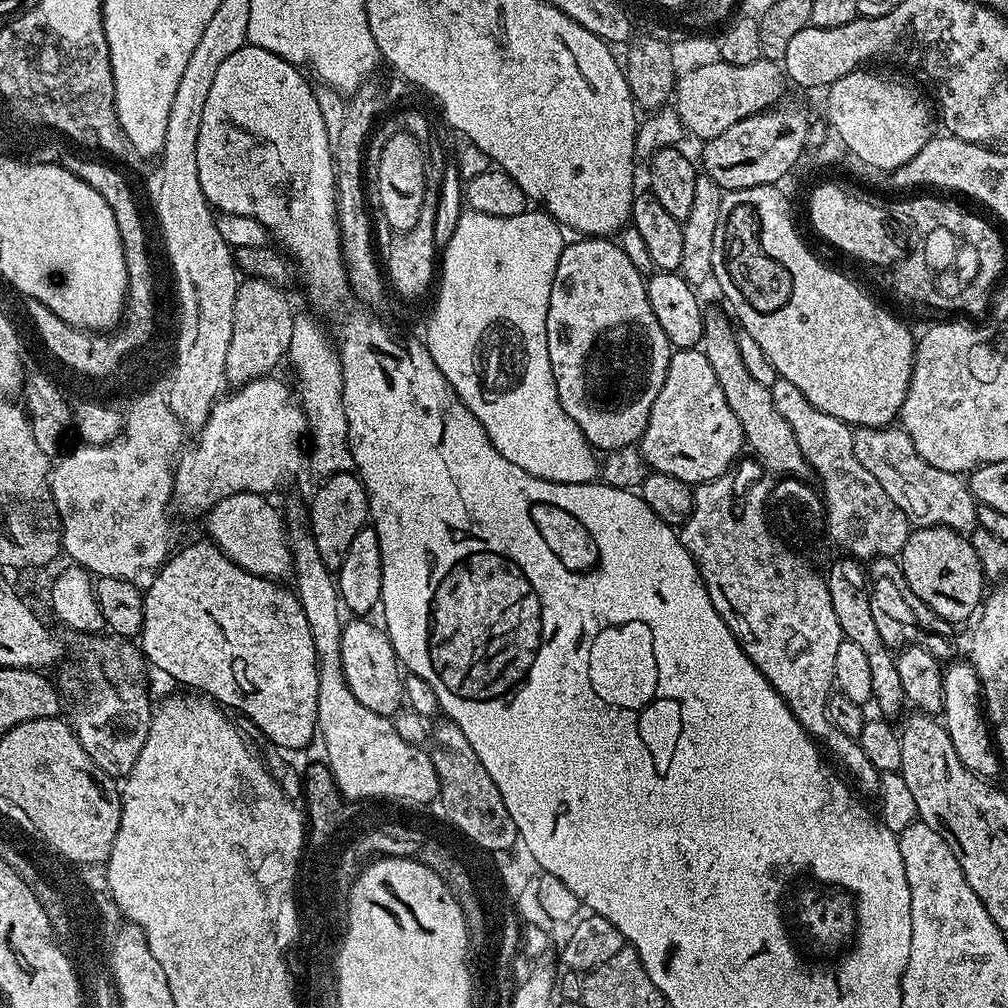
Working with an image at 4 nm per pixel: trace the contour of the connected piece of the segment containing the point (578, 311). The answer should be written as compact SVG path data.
M595 242L589 243L588 248L573 247L564 260L562 270L558 274L558 282L554 290L552 303L552 329L550 330L550 358L554 362L554 374L558 374L558 386L562 390L562 398L566 402L566 410L574 414L574 422L590 434L594 446L600 448L601 453L609 457L629 452L635 448L643 449L648 443L648 435L652 429L652 419L656 413L658 402L662 402L662 394L666 394L666 386L670 386L672 366L674 363L674 349L670 338L666 338L666 330L662 330L662 322L658 322L658 314L654 314L654 302L649 285L644 285L640 272L612 246L605 246Z

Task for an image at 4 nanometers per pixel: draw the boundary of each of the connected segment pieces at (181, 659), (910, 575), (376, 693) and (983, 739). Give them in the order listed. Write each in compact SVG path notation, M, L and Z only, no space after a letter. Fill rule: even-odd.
M204 536L200 544L188 544L180 553L169 555L168 559L160 565L158 571L151 577L152 585L144 592L144 617L142 618L142 630L138 637L138 647L147 663L152 664L160 672L165 672L172 680L185 684L185 689L195 690L205 697L211 698L215 703L225 709L233 708L241 712L246 719L252 720L252 724L268 740L276 743L280 750L288 748L304 748L318 736L316 719L318 718L318 668L316 667L316 651L314 650L314 638L310 634L310 626L306 622L306 614L300 605L300 599L296 597L291 587L283 588L283 583L267 576L255 576L242 566L232 561L222 549L217 539Z
M944 525L917 527L914 538L900 551L898 559L902 574L906 574L906 582L910 582L910 591L918 594L918 598L922 598L922 602L926 602L926 606L930 606L930 610L934 610L934 614L941 620L947 620L949 625L956 626L959 620L971 621L977 615L986 596L986 577L967 533Z
M352 618L344 624L340 645L342 646L342 670L350 686L350 694L379 716L395 717L405 703L402 665L383 627L371 624L368 618Z
M967 659L957 664L949 663L944 668L944 711L942 723L950 734L950 742L964 766L976 776L996 778L1002 771L992 729L986 719L986 709L982 703L982 689L976 668Z

